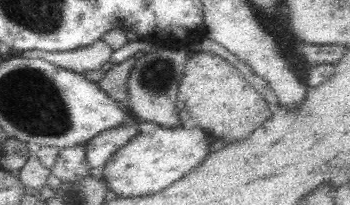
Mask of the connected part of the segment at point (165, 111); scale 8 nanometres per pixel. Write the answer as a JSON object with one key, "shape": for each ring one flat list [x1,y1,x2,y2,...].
{"shape":[[159,47,155,52,145,53,135,59,135,64,128,78,129,113,141,122,155,122,167,128,175,128,187,123,179,118,176,107,178,101,178,86,183,76,185,63,191,56,186,47]]}

